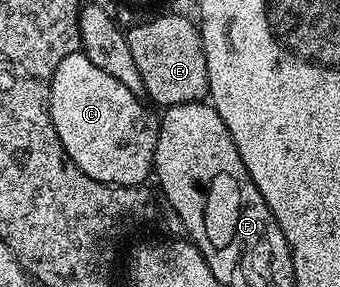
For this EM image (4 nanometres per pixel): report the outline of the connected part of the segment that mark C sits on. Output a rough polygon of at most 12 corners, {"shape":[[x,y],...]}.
{"shape":[[81,51],[48,88],[70,162],[151,176],[159,118]]}

